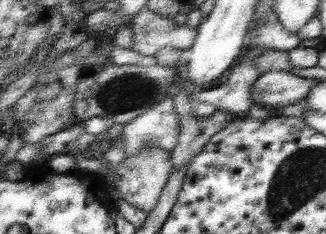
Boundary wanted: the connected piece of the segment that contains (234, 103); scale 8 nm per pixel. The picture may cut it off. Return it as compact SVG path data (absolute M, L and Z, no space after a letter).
M253 60L235 64L228 80L218 87L189 91L194 105L206 102L216 106L217 110L232 112L237 116L248 116L253 105L251 90L261 74L253 65Z

